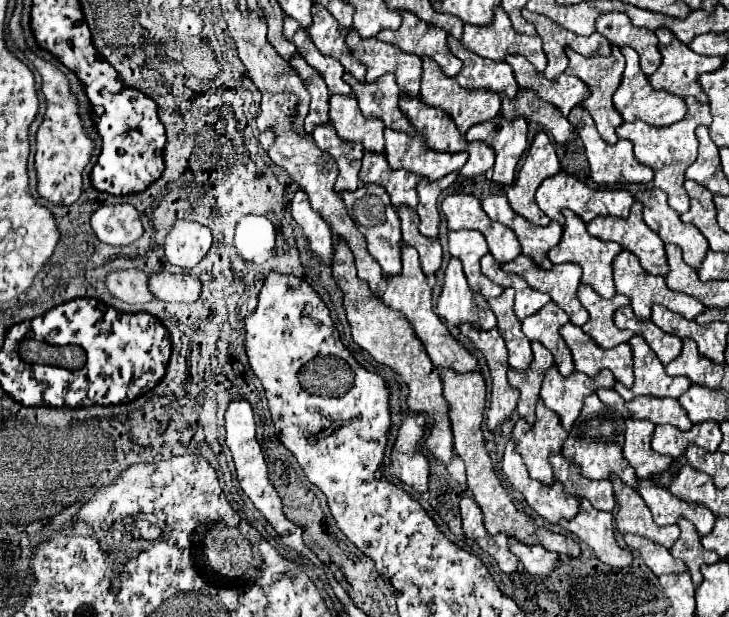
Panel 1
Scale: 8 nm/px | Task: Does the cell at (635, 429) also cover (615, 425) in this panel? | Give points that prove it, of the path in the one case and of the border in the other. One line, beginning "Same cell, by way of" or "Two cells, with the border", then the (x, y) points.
Two cells, with the border (626, 420), (625, 441), (623, 441), (624, 458), (634, 468), (639, 479)

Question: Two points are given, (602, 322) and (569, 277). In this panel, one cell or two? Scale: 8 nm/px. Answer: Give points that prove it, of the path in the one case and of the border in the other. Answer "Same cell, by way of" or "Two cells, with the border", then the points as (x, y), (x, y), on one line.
Two cells, with the border (581, 285), (577, 291), (578, 300), (580, 300), (582, 306), (586, 308), (589, 314), (588, 321), (581, 327)

